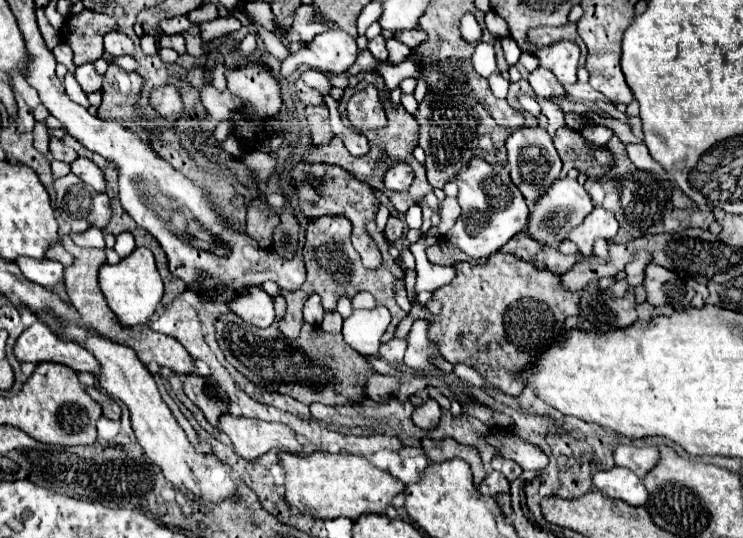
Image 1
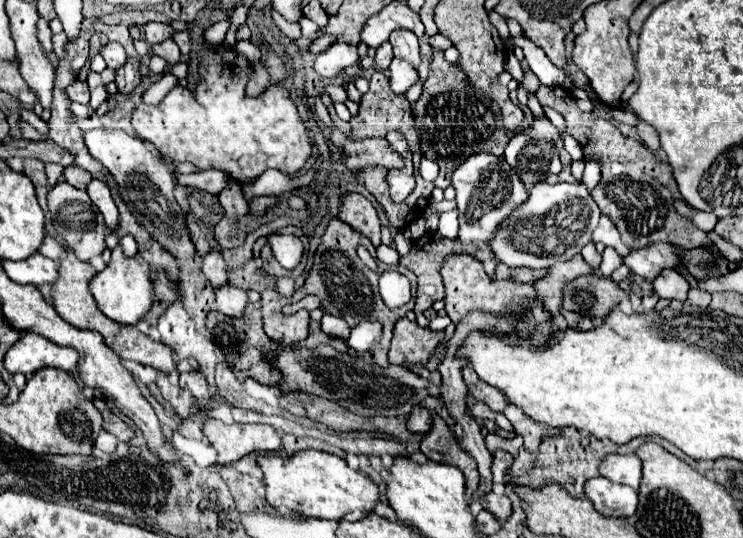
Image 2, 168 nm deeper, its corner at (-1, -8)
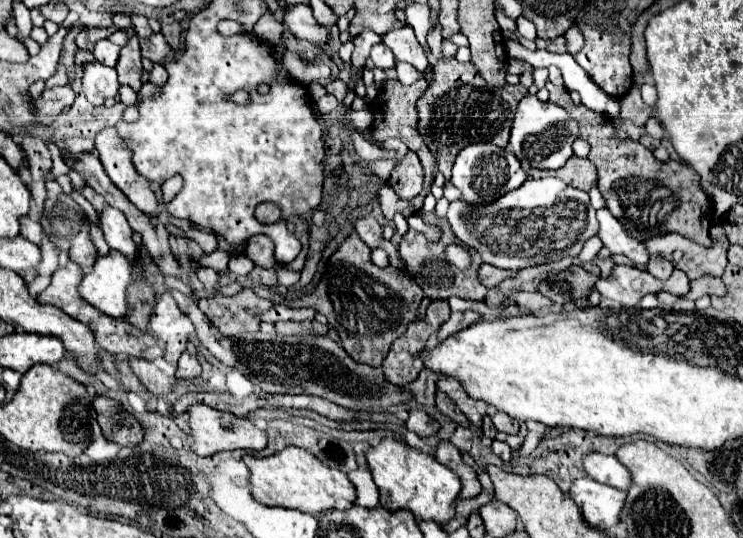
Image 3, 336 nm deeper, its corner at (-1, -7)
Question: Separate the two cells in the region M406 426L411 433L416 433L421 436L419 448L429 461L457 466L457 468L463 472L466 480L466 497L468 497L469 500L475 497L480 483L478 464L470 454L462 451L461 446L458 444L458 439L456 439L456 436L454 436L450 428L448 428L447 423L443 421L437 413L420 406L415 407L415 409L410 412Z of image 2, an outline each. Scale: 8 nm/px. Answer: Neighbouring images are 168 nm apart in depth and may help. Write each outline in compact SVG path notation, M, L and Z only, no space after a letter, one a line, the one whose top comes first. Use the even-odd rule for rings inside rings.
M422 406L415 407L410 412L408 420L406 422L407 429L411 433L416 433L420 436L427 435L429 430L432 428L433 417L429 409Z
M432 412L432 428L427 435L421 436L420 451L431 462L457 466L466 480L466 497L475 497L480 483L478 464L470 454L462 451L458 439L439 415Z

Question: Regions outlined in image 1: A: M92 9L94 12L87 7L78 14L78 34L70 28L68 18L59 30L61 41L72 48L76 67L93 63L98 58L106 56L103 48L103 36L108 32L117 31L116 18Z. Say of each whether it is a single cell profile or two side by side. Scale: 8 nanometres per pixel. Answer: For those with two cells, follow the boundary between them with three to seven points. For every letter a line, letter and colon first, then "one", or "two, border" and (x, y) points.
A: one

